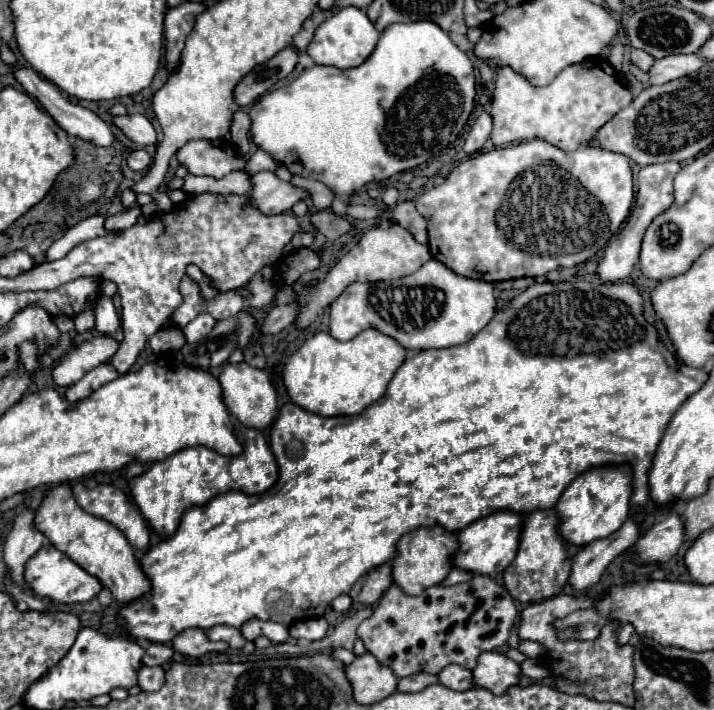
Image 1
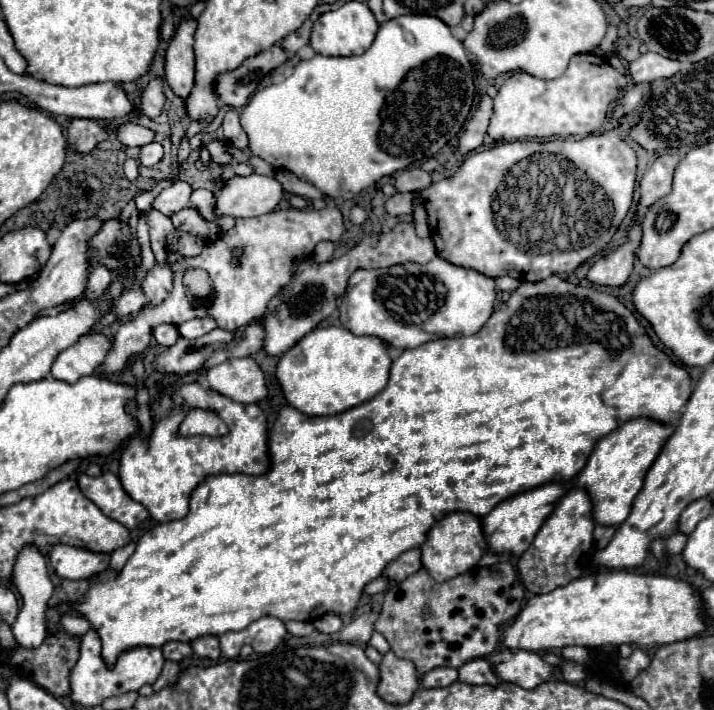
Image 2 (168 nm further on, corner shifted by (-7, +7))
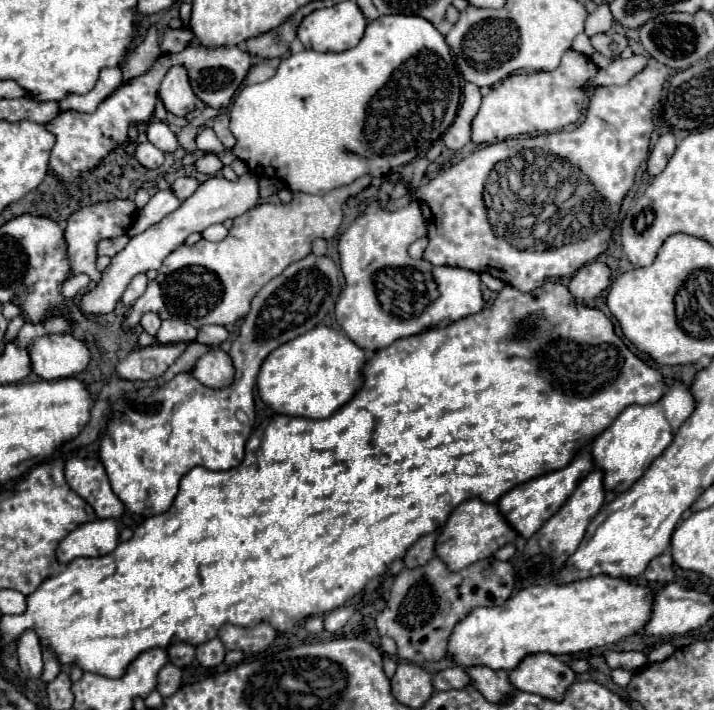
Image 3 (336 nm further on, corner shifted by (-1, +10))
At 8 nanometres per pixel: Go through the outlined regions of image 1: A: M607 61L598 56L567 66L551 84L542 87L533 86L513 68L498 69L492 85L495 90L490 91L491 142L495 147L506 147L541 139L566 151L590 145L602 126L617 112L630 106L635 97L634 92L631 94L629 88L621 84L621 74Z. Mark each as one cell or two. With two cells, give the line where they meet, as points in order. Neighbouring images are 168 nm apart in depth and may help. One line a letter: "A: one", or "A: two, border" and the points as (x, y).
A: one

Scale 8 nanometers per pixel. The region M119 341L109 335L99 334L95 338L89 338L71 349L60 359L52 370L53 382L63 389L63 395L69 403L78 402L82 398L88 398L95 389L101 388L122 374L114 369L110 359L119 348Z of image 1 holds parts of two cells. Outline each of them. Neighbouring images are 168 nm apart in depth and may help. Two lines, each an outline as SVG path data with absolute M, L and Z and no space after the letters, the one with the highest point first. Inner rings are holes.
M99 334L71 349L52 370L53 382L66 390L79 382L89 370L110 361L119 348L119 341L109 335Z
M110 361L103 362L103 364L97 366L97 368L89 370L79 382L63 390L63 395L65 395L69 403L78 402L82 398L88 398L95 389L101 388L104 384L108 384L121 375L120 372L117 372L117 369L114 369Z

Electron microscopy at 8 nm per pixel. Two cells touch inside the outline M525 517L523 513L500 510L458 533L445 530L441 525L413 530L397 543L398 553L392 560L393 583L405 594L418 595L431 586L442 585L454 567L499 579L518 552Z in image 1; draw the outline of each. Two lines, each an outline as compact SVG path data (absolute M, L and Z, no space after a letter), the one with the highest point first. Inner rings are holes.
M500 510L490 516L480 518L458 532L459 551L453 555L454 567L474 574L485 574L501 578L505 569L513 562L518 552L526 515L509 510Z
M443 526L420 527L403 535L397 543L397 556L392 560L393 583L405 594L418 595L431 586L442 585L454 565L453 555L459 551L458 533L445 530Z

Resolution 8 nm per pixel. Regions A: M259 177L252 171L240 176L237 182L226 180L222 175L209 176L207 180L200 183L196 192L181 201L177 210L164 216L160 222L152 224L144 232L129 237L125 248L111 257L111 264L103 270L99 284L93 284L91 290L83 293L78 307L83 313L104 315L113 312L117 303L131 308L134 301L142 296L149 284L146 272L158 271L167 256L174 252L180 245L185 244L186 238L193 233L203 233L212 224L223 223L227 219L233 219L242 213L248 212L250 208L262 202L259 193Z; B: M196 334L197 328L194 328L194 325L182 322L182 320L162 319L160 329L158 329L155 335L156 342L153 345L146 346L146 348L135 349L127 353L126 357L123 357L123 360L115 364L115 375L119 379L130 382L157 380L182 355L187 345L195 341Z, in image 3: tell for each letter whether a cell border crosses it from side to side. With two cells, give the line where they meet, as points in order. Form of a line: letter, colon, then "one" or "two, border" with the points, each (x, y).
A: two, border (144, 273), (138, 273), (127, 284), (120, 296), (120, 301)
B: two, border (156, 342), (175, 343), (181, 341), (187, 344)

